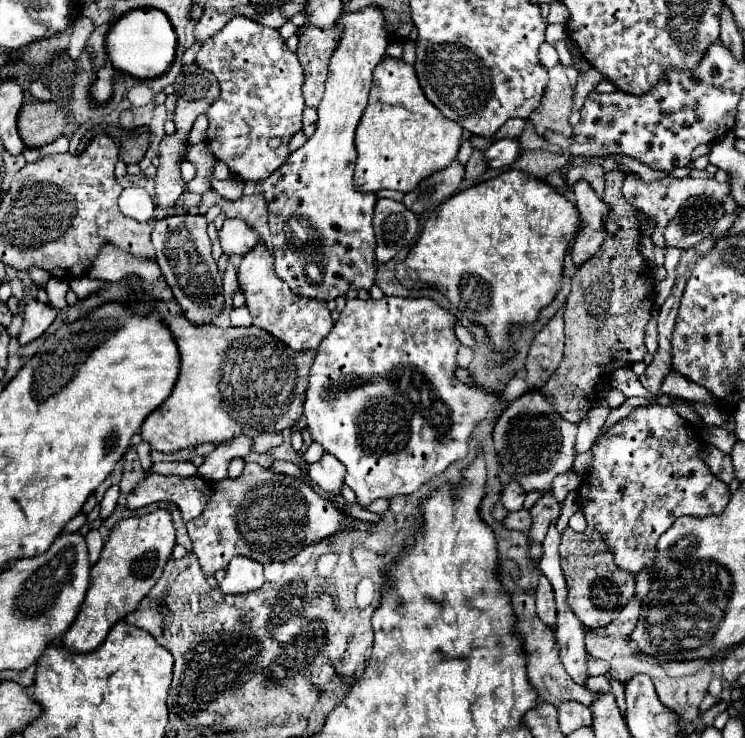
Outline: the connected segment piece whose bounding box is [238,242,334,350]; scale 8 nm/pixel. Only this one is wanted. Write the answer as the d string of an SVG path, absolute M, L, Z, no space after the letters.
M262 242L242 258L242 264L238 270L238 284L246 296L246 308L250 310L254 318L254 326L270 332L292 350L318 348L320 342L328 336L328 332L334 326L334 320L324 300L294 296L288 284L276 276L274 258Z

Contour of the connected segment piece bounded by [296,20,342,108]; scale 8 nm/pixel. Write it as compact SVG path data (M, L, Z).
M338 20L334 22L334 28L328 30L314 28L312 24L300 26L300 42L296 52L306 74L306 84L302 88L306 106L318 108L322 100L324 82L328 76L328 60L334 54L334 46L338 46L340 32L342 26L338 26Z

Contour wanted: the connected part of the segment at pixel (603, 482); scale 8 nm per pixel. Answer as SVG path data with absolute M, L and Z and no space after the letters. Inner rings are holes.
M660 404L636 408L596 440L594 468L578 490L580 504L588 526L604 536L622 570L630 574L638 574L642 568L652 570L658 536L678 516L712 516L726 508L728 484L712 476L700 460L700 444L694 426Z

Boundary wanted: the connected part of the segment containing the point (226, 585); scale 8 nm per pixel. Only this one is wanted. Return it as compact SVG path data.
M236 556L226 568L226 578L220 582L220 590L224 594L246 594L258 590L262 582L262 564L246 556Z

